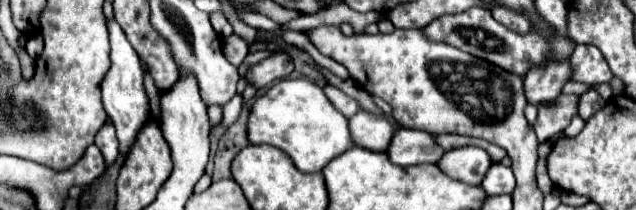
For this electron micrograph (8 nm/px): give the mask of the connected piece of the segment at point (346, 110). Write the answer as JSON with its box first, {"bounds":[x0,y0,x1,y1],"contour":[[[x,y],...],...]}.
{"bounds":[323,84,359,118],"contour":[[[325,84],[325,86],[323,86],[323,92],[325,92],[325,96],[333,102],[333,106],[335,106],[345,118],[351,118],[351,116],[359,110],[359,104],[357,104],[353,98],[349,98],[347,94],[343,94],[339,88],[335,88],[335,86],[331,86],[331,84]]]}

